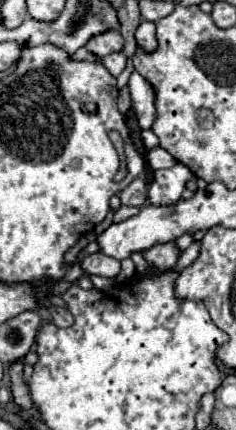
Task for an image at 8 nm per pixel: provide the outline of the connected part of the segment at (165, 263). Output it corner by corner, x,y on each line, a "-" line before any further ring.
164,243
164,245
154,245
152,249
142,253
146,261
158,269
170,269
180,257
180,251
176,249
174,243

